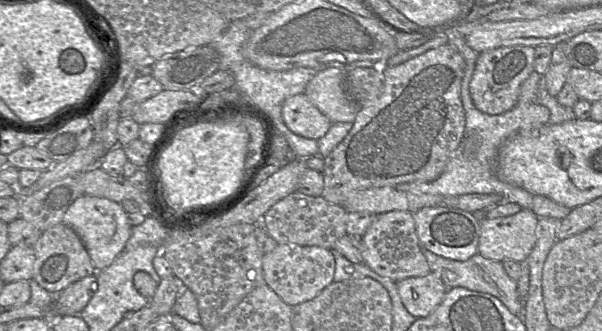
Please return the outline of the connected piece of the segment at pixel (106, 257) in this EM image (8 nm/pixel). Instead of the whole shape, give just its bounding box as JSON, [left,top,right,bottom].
[61,194,131,272]

